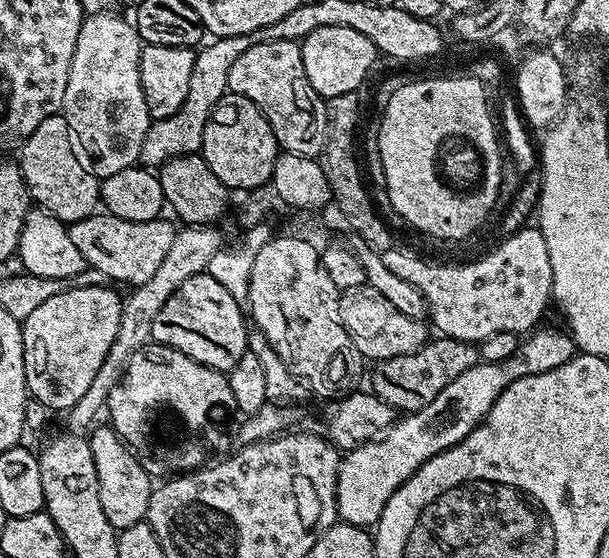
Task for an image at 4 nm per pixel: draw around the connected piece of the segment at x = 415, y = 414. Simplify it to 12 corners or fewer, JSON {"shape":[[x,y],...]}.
{"shape":[[542,326],[476,363],[431,405],[344,452],[342,523],[372,528],[428,459],[465,440],[517,379],[567,365]]}

